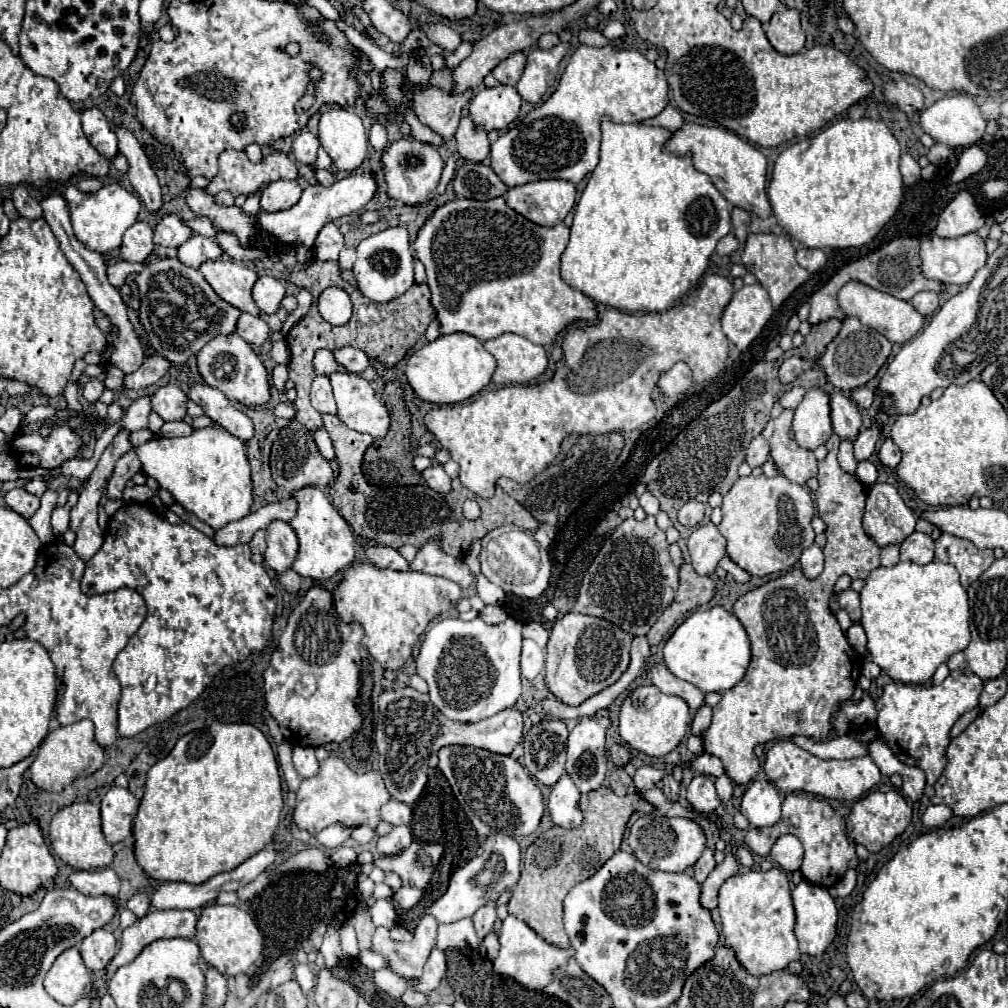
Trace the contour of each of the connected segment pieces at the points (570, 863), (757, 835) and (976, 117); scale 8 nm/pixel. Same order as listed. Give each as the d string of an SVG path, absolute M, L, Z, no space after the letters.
M600 787L592 793L580 797L580 807L584 809L584 823L578 829L552 827L544 831L526 851L524 867L518 885L514 887L512 899L508 901L508 913L530 925L542 939L552 945L568 947L570 939L564 931L564 897L566 893L592 877L618 849L626 823L636 809L654 811L654 807L642 799L640 793L618 797L610 789Z
M804 793L786 795L786 799L782 803L782 819L774 827L750 829L744 837L744 843L750 847L750 851L758 853L760 857L768 857L770 849L772 849L772 843L784 833L792 833L802 841L804 863L802 863L800 871L802 871L804 879L812 881L814 885L832 887L842 879L842 875L848 869L858 867L858 857L856 857L856 851L854 851L854 843L846 837L844 819L842 819L842 815L838 815L832 809L832 805L826 799L816 799L816 797L804 795Z
M958 93L958 95L944 97L944 99L936 101L932 107L924 109L924 113L920 115L920 127L924 133L934 137L938 143L944 143L944 145L956 149L956 147L970 147L970 145L978 143L982 139L982 135L986 133L986 119L978 107L978 103L970 95Z

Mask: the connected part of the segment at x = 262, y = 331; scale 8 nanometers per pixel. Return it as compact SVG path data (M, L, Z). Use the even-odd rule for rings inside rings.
M240 313L236 323L236 333L250 345L262 345L268 337L268 323L264 317L252 317L250 313Z

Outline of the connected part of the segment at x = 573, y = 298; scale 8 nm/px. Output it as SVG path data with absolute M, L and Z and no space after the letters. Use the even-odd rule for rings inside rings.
M456 197L454 201L438 207L426 225L418 231L412 249L426 267L432 305L436 309L436 319L440 321L440 333L468 333L478 341L488 341L502 333L516 333L530 339L532 343L548 345L572 321L594 321L594 301L578 289L572 289L560 275L560 257L568 247L568 239L570 229L564 223L556 227L540 227L512 211L504 203L504 197L490 201ZM460 279L466 279L468 287L456 285L458 291L454 291L452 285Z

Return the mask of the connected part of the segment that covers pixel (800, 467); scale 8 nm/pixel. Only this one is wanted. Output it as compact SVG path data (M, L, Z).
M784 409L780 417L770 419L762 431L762 437L770 441L770 457L780 467L782 475L794 483L804 485L818 473L818 461L812 451L802 451L790 433L792 411Z

